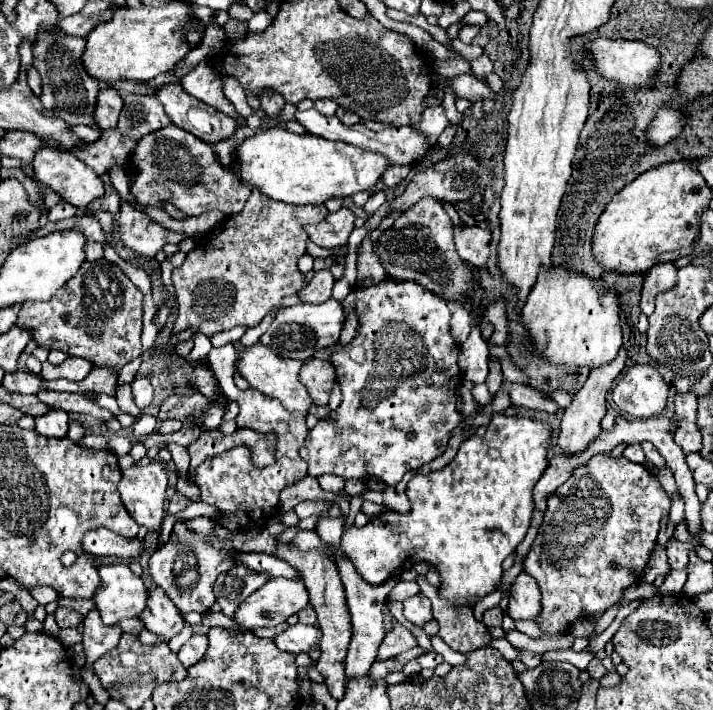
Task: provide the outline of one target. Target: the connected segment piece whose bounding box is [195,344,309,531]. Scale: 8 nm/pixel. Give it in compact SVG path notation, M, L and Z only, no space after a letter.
M225 344L223 348L211 348L207 360L209 360L213 374L219 380L223 394L227 398L235 400L241 408L239 416L237 416L239 428L255 428L259 432L271 432L271 430L279 432L277 462L271 468L255 468L251 464L247 448L237 446L237 448L231 448L219 456L213 456L211 460L205 460L199 466L199 472L195 476L195 484L201 490L201 500L217 506L223 512L223 520L221 520L223 526L231 528L231 531L258 530L266 527L267 523L260 523L266 519L266 514L277 512L281 490L307 476L307 462L299 456L299 448L305 444L309 428L305 426L305 416L301 412L291 414L291 412L283 410L277 400L271 400L269 396L263 396L261 392L255 392L255 390L241 392L233 382L235 354L237 354L235 346Z

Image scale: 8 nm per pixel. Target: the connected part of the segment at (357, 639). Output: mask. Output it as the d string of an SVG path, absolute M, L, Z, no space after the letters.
M339 556L339 574L345 586L345 596L347 596L347 608L351 614L351 624L353 624L353 636L351 636L351 644L347 650L347 656L343 660L343 668L345 668L345 682L351 680L361 680L367 676L371 664L375 662L379 644L385 638L385 628L383 628L383 616L381 616L381 604L383 600L387 600L387 594L397 586L399 578L391 578L385 584L381 584L379 588L371 588L371 584L367 584L365 580L359 580L359 576L355 576L355 568L351 568L351 564L347 564L347 560L343 560L343 556Z

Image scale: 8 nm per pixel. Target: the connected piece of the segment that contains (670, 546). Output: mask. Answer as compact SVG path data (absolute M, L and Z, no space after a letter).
M669 538L667 542L667 556L669 556L669 564L673 568L685 568L687 566L687 554L693 546L691 544L683 544L677 538Z

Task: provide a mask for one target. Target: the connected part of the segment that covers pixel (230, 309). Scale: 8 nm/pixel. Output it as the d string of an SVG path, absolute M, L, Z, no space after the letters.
M251 192L251 196L249 196L245 208L243 208L241 212L237 212L237 214L225 218L221 224L217 224L217 226L215 226L215 228L213 228L213 230L211 230L211 232L197 244L197 248L191 250L191 252L187 254L183 266L177 268L177 270L173 270L173 286L175 286L177 302L179 302L179 316L177 316L177 320L175 320L173 334L179 334L179 332L191 328L191 330L195 330L197 334L205 334L207 338L211 338L213 334L223 332L223 330L231 330L231 328L235 328L235 326L249 326L249 328L251 328L251 326L257 326L257 324L261 322L261 318L263 318L265 314L269 314L269 310L271 310L273 306L279 306L281 300L283 300L285 296L297 294L299 290L305 288L305 278L303 278L303 274L301 274L299 268L297 268L297 260L305 254L307 232L303 230L303 226L305 226L305 224L311 224L311 222L319 222L319 220L323 220L325 216L327 216L327 208L325 208L323 204L315 204L315 206L313 206L313 204L309 204L309 206L279 204L277 200L267 200L267 196L259 196L259 192Z

